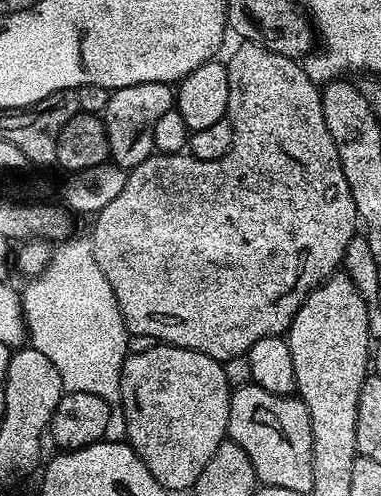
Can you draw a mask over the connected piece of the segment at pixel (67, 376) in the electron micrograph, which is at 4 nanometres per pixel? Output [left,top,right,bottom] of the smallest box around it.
[21,236,129,403]

